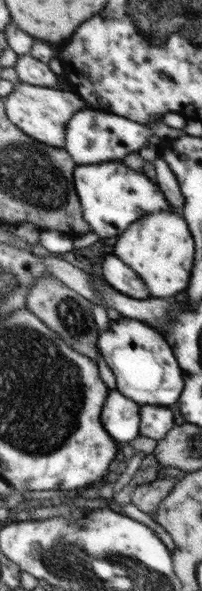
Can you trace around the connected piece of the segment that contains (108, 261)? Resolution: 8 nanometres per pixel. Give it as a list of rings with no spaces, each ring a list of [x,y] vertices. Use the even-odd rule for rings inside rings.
[[[107,256],[102,262],[104,280],[109,283],[117,292],[131,296],[131,298],[149,298],[147,286],[143,280],[129,268],[125,266],[117,256]]]

